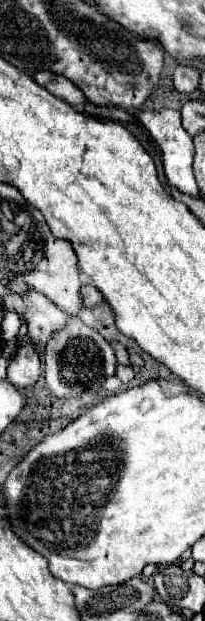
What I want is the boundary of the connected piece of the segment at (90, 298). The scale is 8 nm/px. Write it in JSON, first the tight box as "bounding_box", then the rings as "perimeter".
{"bounding_box":[84,284,104,308],"perimeter":[[[86,284],[86,286],[84,286],[84,304],[88,304],[88,306],[92,308],[92,306],[98,306],[98,304],[102,304],[102,302],[104,302],[104,296],[102,296],[94,286]]]}

